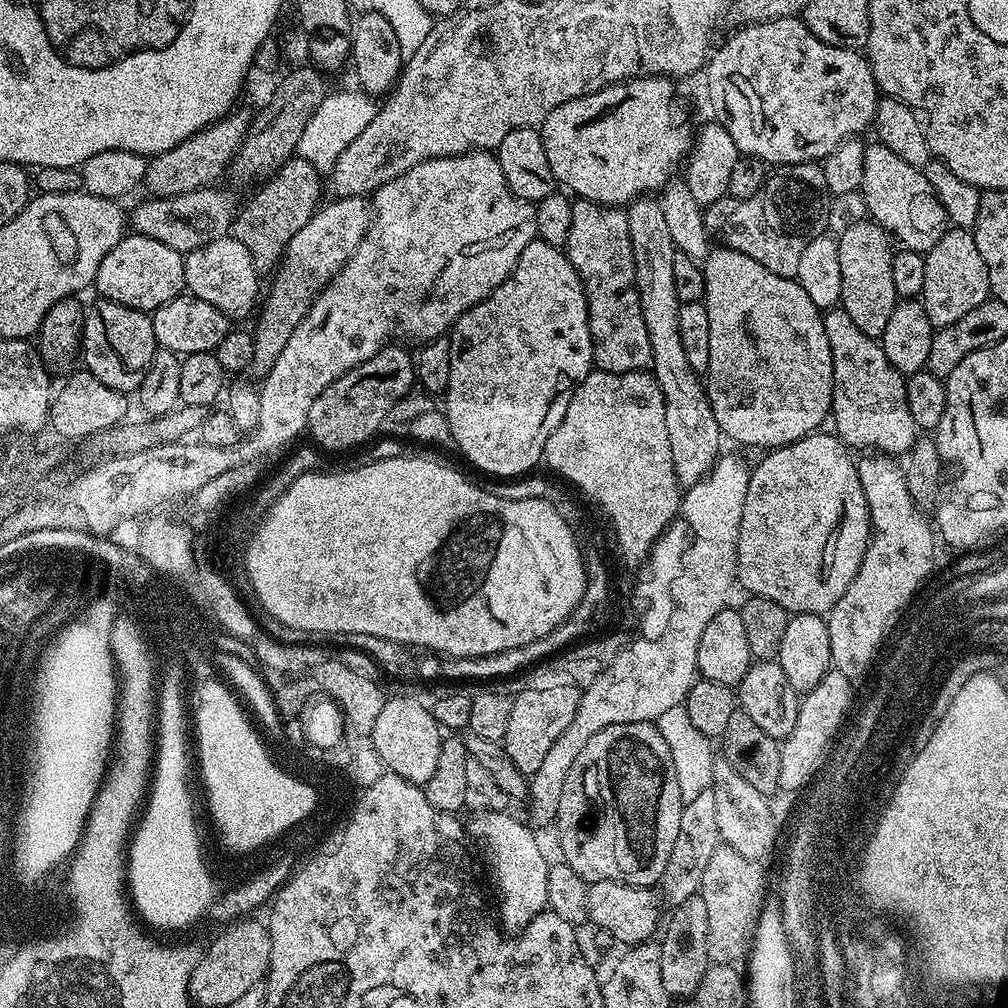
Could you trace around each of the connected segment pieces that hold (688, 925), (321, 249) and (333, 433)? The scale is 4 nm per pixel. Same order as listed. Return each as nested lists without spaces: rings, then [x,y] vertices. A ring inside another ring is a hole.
[[[693,898],[685,904],[675,905],[671,909],[672,917],[667,917],[659,937],[660,969],[662,970],[662,986],[672,998],[693,996],[700,988],[704,975],[708,973],[708,919],[706,918],[706,902]]]
[[[342,196],[333,201],[333,204],[325,203],[317,208],[310,222],[306,222],[306,226],[302,226],[302,230],[290,238],[284,258],[275,269],[276,281],[268,292],[256,330],[251,333],[253,365],[260,374],[267,373],[274,366],[278,354],[282,354],[286,347],[286,342],[290,342],[290,334],[294,334],[298,322],[302,322],[313,300],[324,291],[325,284],[340,273],[344,263],[351,258],[368,233],[368,225],[374,219],[365,197]]]
[[[404,346],[392,347],[381,348],[366,362],[330,382],[330,386],[314,398],[306,432],[312,435],[311,443],[317,449],[325,453],[344,452],[347,448],[359,449],[367,445],[377,435],[375,432],[379,430],[380,423],[385,423],[392,404],[413,390],[417,383],[413,353],[408,353]]]

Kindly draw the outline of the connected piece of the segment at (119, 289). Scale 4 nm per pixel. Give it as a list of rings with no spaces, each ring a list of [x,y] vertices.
[[[125,235],[118,246],[114,246],[114,250],[102,258],[102,266],[98,266],[96,275],[95,291],[100,291],[99,295],[103,299],[151,314],[185,291],[184,259],[181,253],[170,250],[170,246],[162,246],[162,242],[154,238]]]

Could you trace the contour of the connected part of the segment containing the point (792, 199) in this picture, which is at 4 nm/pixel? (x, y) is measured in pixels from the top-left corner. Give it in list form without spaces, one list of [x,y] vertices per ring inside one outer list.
[[[819,163],[781,164],[769,171],[767,182],[762,186],[762,190],[758,190],[758,194],[754,194],[754,198],[749,200],[725,198],[707,205],[704,208],[704,227],[715,239],[716,236],[720,239],[717,241],[754,258],[754,262],[762,262],[766,270],[774,270],[774,274],[779,276],[795,278],[798,274],[798,262],[802,258],[802,250],[806,250],[808,241],[817,231],[816,216],[824,218],[828,215],[826,201],[829,196],[824,169]]]

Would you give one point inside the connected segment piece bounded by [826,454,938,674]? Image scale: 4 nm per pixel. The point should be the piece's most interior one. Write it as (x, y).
(902, 545)

